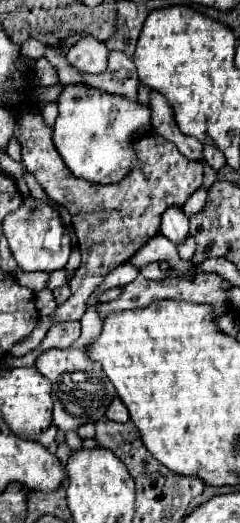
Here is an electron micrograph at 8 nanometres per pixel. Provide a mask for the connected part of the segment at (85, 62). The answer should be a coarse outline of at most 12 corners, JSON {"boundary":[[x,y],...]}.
{"boundary":[[82,36],[66,60],[86,74],[108,68],[106,44]]}

